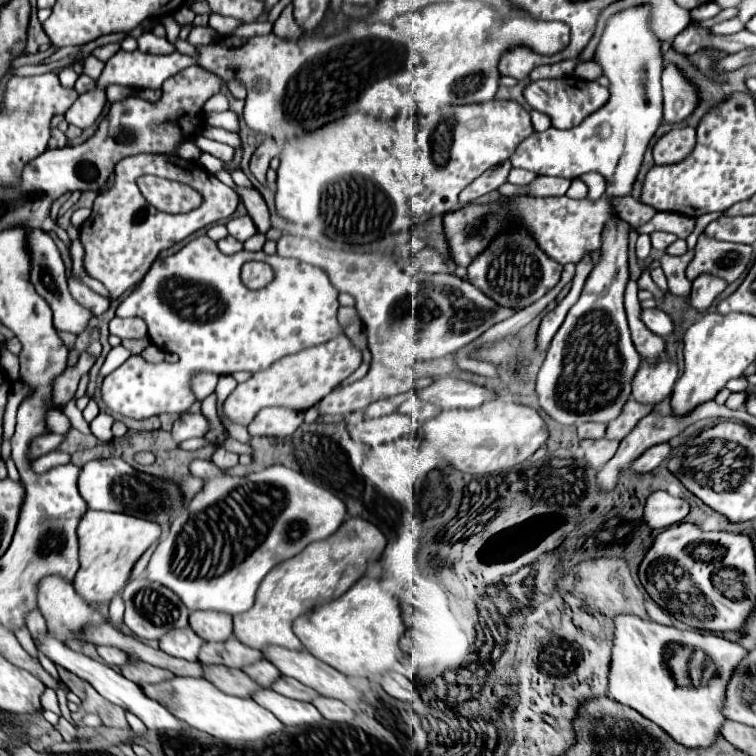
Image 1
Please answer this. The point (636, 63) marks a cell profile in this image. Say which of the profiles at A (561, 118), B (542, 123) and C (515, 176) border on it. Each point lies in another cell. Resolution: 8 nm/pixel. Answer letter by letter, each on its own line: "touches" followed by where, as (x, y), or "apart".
A: touches (585, 116)
B: touches (543, 130)
C: touches (525, 169)

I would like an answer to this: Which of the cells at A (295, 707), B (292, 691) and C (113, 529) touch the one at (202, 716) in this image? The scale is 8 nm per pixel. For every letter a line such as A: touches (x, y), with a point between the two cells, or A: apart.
A: touches (268, 710)
B: apart
C: apart

